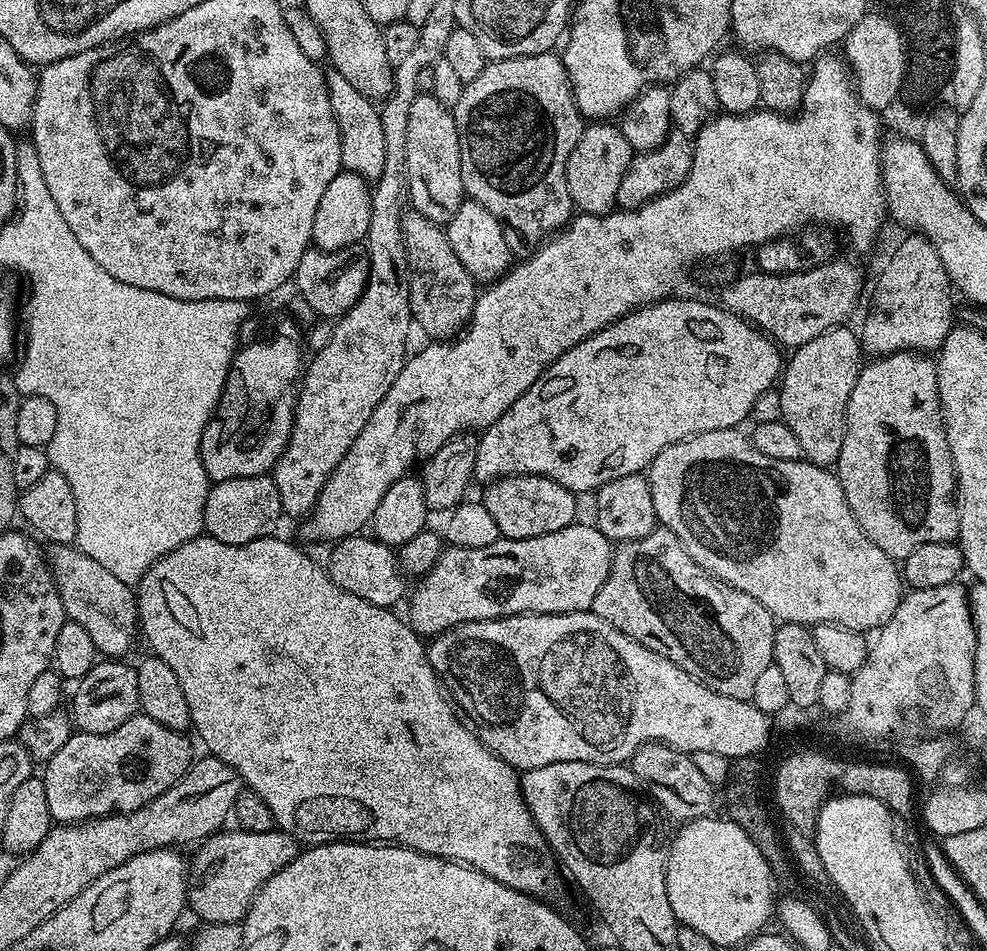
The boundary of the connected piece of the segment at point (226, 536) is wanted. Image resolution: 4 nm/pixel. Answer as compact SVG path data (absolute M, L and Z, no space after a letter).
M271 475L247 476L215 481L206 494L204 507L204 532L218 542L245 544L277 531L284 507L278 494L278 486Z

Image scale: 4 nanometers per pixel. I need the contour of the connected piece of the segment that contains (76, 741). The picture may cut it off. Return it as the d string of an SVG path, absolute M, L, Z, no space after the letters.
M143 714L131 716L118 730L110 730L110 734L90 734L77 731L43 765L42 779L46 786L46 803L50 805L53 821L61 824L78 824L81 820L91 820L97 816L115 816L117 812L133 812L146 806L158 794L170 790L178 778L187 774L194 762L192 744L183 732L175 732L162 722L154 722L154 718Z

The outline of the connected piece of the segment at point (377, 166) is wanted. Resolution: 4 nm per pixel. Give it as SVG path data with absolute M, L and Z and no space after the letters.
M335 70L327 73L330 104L334 110L334 118L338 122L340 141L342 142L341 169L353 172L369 182L375 182L382 174L382 166L386 166L386 137L382 134L382 118L379 107L373 101L367 100L342 74Z

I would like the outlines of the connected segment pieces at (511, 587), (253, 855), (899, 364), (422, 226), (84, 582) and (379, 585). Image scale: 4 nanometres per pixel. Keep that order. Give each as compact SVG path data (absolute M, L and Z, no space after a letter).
M573 522L562 530L554 530L554 534L542 534L538 538L502 538L479 550L445 547L438 562L434 562L431 570L419 577L417 584L420 585L413 592L411 589L410 599L407 601L407 623L412 625L417 636L431 638L462 622L497 620L503 616L525 614L557 616L559 612L589 611L594 598L598 598L598 590L602 590L602 582L606 582L610 574L614 544L596 529L595 523L580 523Z
M221 830L195 845L192 860L187 865L187 907L192 908L204 919L208 926L236 926L244 919L258 889L267 882L282 866L294 859L298 851L298 841L288 832L273 830L270 832L245 832Z
M896 352L893 356L878 356L869 359L861 367L858 382L854 382L854 390L850 390L850 402L846 406L844 419L844 437L842 450L838 454L834 471L842 490L846 494L846 502L866 538L878 546L893 561L903 562L918 546L926 546L926 542L953 542L960 535L960 510L958 507L958 493L956 491L956 467L952 464L950 446L944 429L944 412L940 409L940 395L938 394L938 374L935 359L915 352Z
M414 210L402 214L402 238L406 242L410 310L415 323L428 338L455 338L468 326L476 305L477 281L458 262L454 246L450 246L447 231Z
M54 544L47 549L48 567L62 598L64 615L78 622L94 641L97 653L104 658L124 658L132 648L132 639L138 636L137 593L115 574L110 574L99 562L70 544Z
M357 534L335 541L331 548L332 553L328 556L326 571L334 583L342 586L342 590L358 594L358 598L366 598L366 602L379 608L392 608L400 599L405 599L406 576L400 567L397 553L391 547L371 535Z

